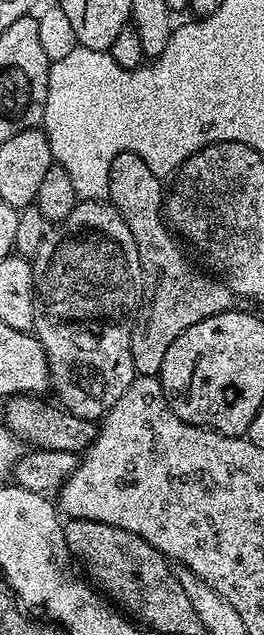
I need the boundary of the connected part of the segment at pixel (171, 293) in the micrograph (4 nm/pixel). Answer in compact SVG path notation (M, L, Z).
M134 151L119 153L115 157L115 161L111 161L107 199L121 214L123 221L127 221L127 225L131 229L131 237L135 237L135 249L139 249L139 265L143 269L145 278L145 284L141 287L141 304L137 307L137 314L133 321L131 361L137 375L154 377L160 376L163 357L167 357L167 349L171 349L171 345L175 345L175 337L187 333L187 329L191 329L191 325L199 325L199 321L203 321L207 317L230 310L232 303L229 302L234 302L235 299L233 292L225 286L220 278L214 277L196 266L193 268L189 264L190 256L187 254L182 240L174 234L168 222L163 218L161 183L162 180L159 176L151 173L151 169L147 169L147 161L143 161L143 157L139 157Z

